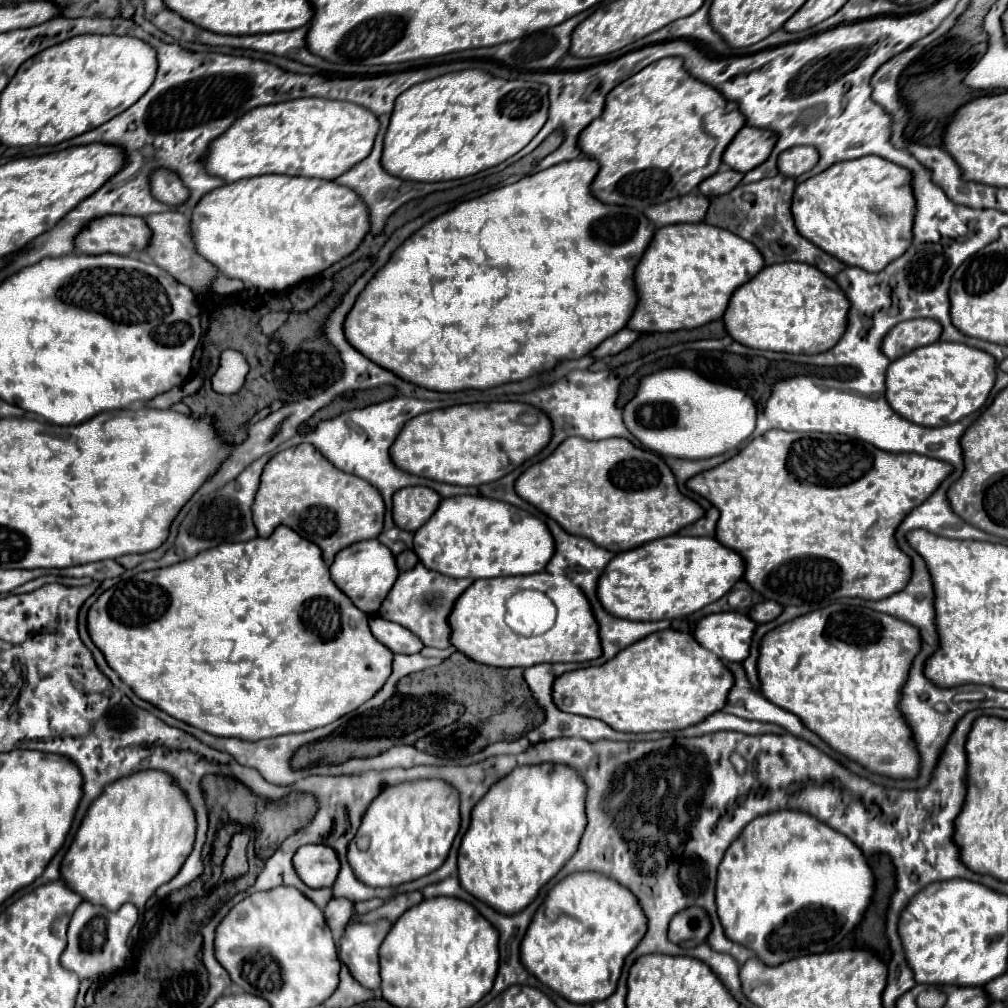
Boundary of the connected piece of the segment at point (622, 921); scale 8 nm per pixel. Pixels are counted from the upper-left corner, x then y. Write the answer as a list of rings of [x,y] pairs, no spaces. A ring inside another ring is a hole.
[[[575,871],[561,879],[549,891],[543,907],[539,907],[539,915],[533,917],[521,943],[521,961],[541,983],[573,1003],[603,1001],[615,991],[625,957],[641,943],[645,933],[647,917],[639,905],[639,899],[627,891],[625,885],[595,871]]]

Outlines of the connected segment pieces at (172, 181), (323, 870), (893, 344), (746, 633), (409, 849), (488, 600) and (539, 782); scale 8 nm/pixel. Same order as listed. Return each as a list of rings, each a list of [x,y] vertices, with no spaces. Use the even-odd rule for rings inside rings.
[[[155,171],[155,175],[151,175],[151,191],[157,201],[171,207],[181,207],[189,199],[189,189],[183,187],[171,171]]]
[[[303,845],[295,853],[293,863],[303,883],[307,883],[313,889],[331,887],[341,869],[335,849],[327,845]]]
[[[915,319],[915,321],[897,323],[893,331],[883,339],[883,353],[891,361],[899,359],[917,347],[939,341],[941,331],[943,327],[935,319]]]
[[[737,611],[713,613],[697,623],[695,639],[723,661],[743,663],[749,657],[751,637],[757,623]]]
[[[417,779],[385,787],[363,815],[359,835],[355,835],[349,847],[349,863],[357,879],[369,887],[397,887],[415,881],[445,863],[455,835],[459,833],[459,825],[459,791],[451,783],[443,779]]]
[[[547,571],[519,577],[493,577],[475,581],[455,603],[455,611],[451,613],[451,643],[463,651],[467,657],[493,665],[493,667],[531,667],[537,663],[581,663],[601,657],[601,639],[599,625],[593,615],[591,603],[587,603],[585,593],[571,583],[567,577],[553,577]],[[521,587],[545,593],[557,607],[555,625],[541,633],[523,637],[505,623],[505,601],[515,595]]]
[[[563,763],[523,765],[511,771],[511,775],[507,775],[503,781],[491,787],[491,791],[475,805],[471,825],[463,835],[459,847],[461,885],[477,899],[491,903],[491,907],[499,907],[499,911],[523,911],[523,907],[527,907],[537,897],[539,889],[549,879],[553,879],[577,851],[581,835],[587,827],[585,797],[587,785],[583,777]]]

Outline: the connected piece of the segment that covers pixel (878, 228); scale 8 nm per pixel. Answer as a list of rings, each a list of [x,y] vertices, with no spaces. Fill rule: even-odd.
[[[875,155],[835,163],[831,169],[797,185],[793,217],[799,233],[829,255],[871,273],[883,271],[913,241],[913,175],[905,167]],[[861,203],[885,203],[889,219],[883,221],[869,209],[861,209]]]

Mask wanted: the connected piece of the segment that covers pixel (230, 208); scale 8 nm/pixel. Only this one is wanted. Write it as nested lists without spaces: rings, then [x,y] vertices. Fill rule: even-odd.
[[[287,175],[251,177],[207,193],[193,209],[191,225],[195,247],[207,261],[217,265],[227,277],[241,279],[247,289],[259,287],[265,291],[283,291],[301,279],[323,273],[351,255],[371,229],[367,205],[363,205],[363,199],[349,187],[337,185],[335,181]]]

